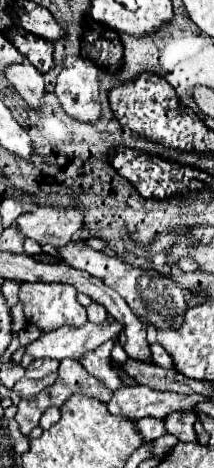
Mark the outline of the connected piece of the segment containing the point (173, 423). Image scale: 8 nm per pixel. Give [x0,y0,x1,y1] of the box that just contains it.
[165,412,197,442]

